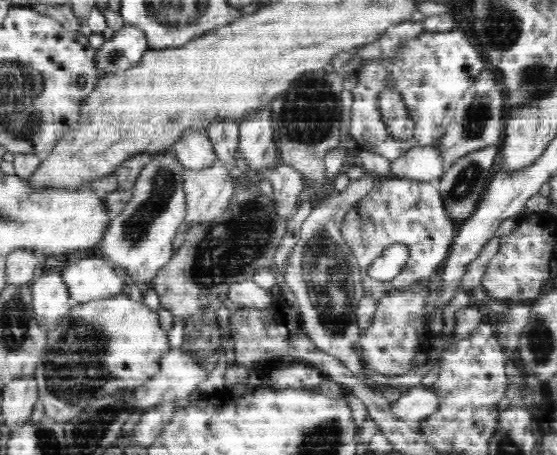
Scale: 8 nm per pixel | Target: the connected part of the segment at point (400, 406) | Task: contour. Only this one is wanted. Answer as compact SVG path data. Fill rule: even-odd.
M424 387L410 389L392 405L392 411L398 419L420 423L432 411L436 411L436 395Z

